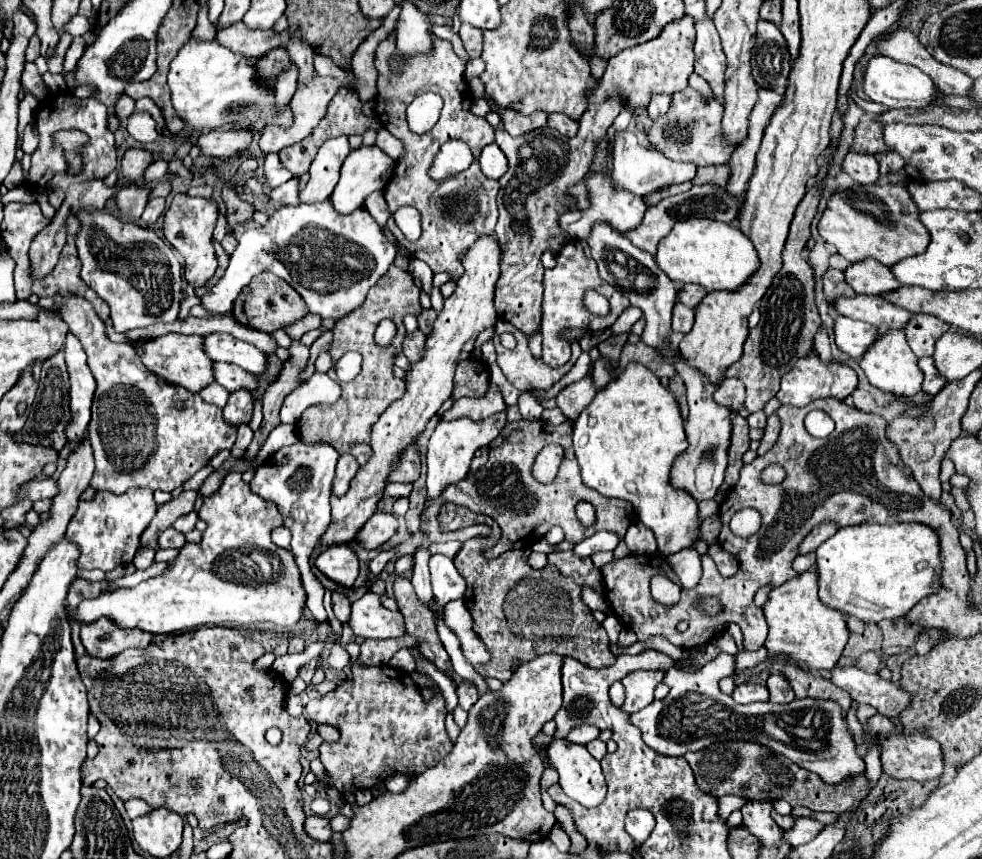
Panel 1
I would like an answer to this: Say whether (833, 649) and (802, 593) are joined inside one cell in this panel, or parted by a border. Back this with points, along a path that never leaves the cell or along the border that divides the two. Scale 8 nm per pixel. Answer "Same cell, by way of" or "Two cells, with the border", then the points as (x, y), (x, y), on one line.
Same cell, by way of (811, 614), (797, 595)

